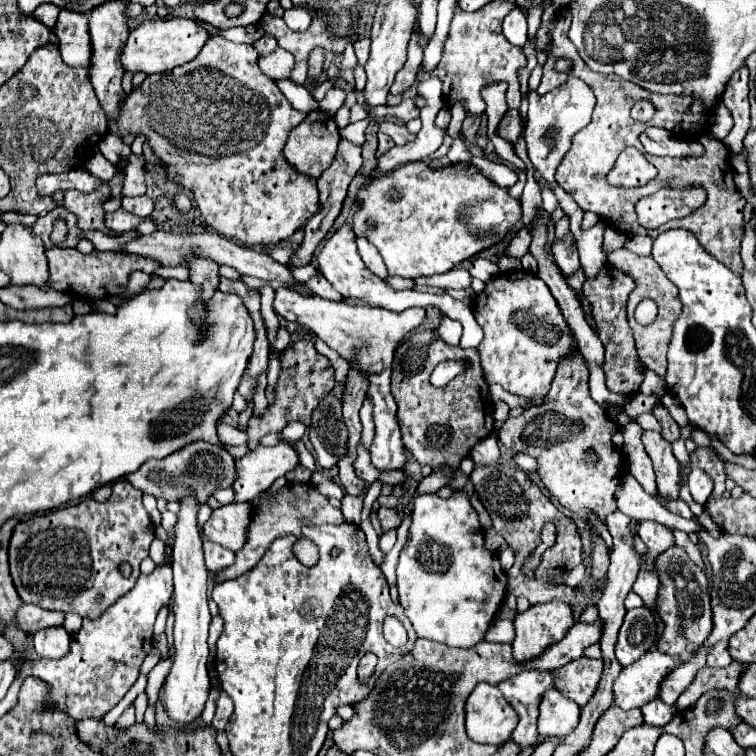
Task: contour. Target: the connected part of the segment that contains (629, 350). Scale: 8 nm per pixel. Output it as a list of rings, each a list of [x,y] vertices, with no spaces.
[[[606,264],[594,278],[586,278],[584,286],[582,286],[582,294],[588,300],[588,304],[592,306],[592,316],[598,326],[598,336],[600,336],[602,344],[606,346],[606,358],[602,364],[604,374],[606,374],[606,386],[610,392],[618,392],[618,394],[626,394],[626,396],[636,394],[644,380],[642,364],[638,360],[636,346],[634,346],[634,334],[632,334],[632,328],[628,326],[628,318],[626,318],[628,296],[634,288],[636,288],[634,280],[610,264]]]

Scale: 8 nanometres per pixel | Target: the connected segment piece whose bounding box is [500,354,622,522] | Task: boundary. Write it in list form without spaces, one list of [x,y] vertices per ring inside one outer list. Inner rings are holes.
[[[580,354],[560,364],[560,372],[554,376],[548,398],[550,400],[544,406],[530,408],[520,418],[506,420],[500,428],[500,442],[514,452],[530,454],[538,462],[538,474],[544,486],[564,508],[586,522],[590,520],[590,514],[596,514],[600,522],[606,522],[606,516],[618,508],[614,494],[622,480],[618,470],[618,464],[622,462],[622,428],[590,398],[588,368]],[[584,450],[596,452],[596,466],[586,462]]]

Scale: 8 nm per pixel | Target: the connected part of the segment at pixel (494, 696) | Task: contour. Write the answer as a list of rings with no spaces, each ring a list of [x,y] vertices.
[[[478,684],[466,700],[466,732],[478,744],[502,746],[512,738],[518,724],[516,710],[498,686]]]

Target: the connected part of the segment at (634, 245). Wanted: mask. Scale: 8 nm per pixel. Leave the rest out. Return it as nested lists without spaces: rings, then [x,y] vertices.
[[[630,236],[624,244],[628,250],[636,252],[636,254],[642,254],[642,256],[648,256],[650,250],[652,250],[652,240],[648,236]]]

